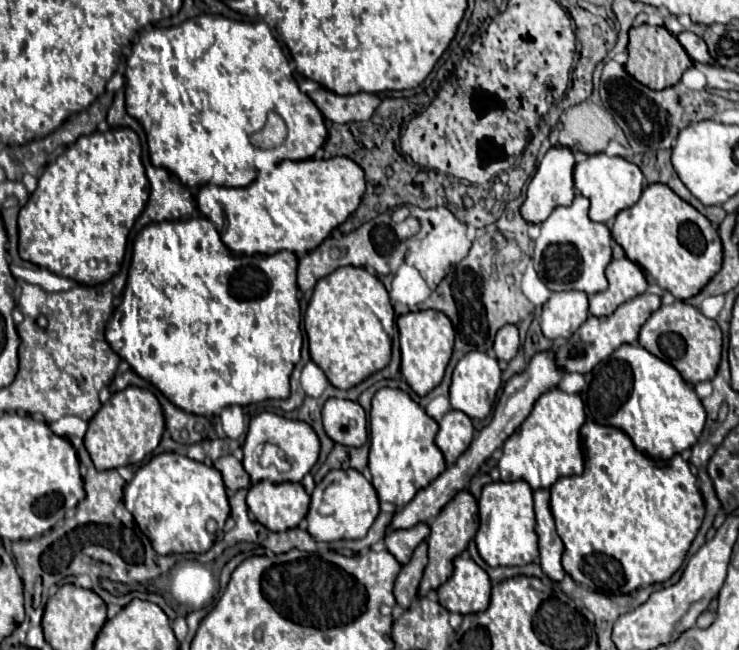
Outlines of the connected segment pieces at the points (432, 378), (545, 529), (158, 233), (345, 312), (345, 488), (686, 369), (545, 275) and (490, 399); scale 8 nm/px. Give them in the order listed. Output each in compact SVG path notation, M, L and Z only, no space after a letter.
M422 310L422 312L410 312L396 320L398 332L400 332L400 350L402 350L402 376L408 382L408 386L418 394L426 396L432 388L436 388L442 378L444 370L452 356L454 346L454 328L450 320L446 320L446 314L436 310Z
M536 490L534 492L534 510L536 510L536 534L538 534L538 550L540 550L540 566L548 580L562 582L564 568L560 564L564 544L554 528L554 518L550 512L550 492Z
M192 218L192 220L178 220L178 222L148 224L148 226L138 234L138 238L136 238L136 242L134 242L134 248L132 248L132 264L130 264L130 272L128 272L128 282L126 282L126 288L124 288L120 306L116 308L116 312L112 314L112 318L110 318L108 324L106 324L106 342L110 344L110 348L114 348L114 352L118 352L118 356L120 356L122 360L126 360L126 362L132 366L132 370L134 370L140 378L152 382L176 408L182 408L182 410L188 412L188 414L196 414L196 416L218 416L226 406L234 406L234 404L238 404L238 406L248 406L248 404L262 402L262 400L288 398L288 396L290 396L290 384L288 384L288 380L290 380L290 374L292 374L294 366L298 364L298 360L301 358L301 349L303 345L303 333L300 328L302 313L300 304L298 304L298 298L296 298L296 294L298 294L298 286L296 286L296 266L298 266L298 260L296 260L296 256L294 256L292 252L278 252L278 254L272 254L272 256L262 254L262 258L260 258L260 256L240 256L240 254L230 252L230 250L222 244L222 240L220 240L220 236L218 236L214 224L210 224L210 220L206 220L206 218Z
M344 266L334 270L330 276L322 278L312 294L312 300L304 314L304 328L308 334L312 362L318 364L332 386L348 390L360 384L370 374L388 366L392 354L392 328L395 328L395 314L386 294L386 288L379 278L366 272L364 268Z
M334 470L324 476L324 480L314 488L310 510L306 516L308 532L314 540L358 540L364 538L372 522L376 520L378 496L374 486L358 470Z
M676 300L674 304L668 306L660 306L644 322L638 342L660 360L672 364L690 386L704 380L712 380L720 364L720 354L722 354L720 326L716 324L716 320L706 318L698 308L682 300Z
M576 196L570 206L554 208L554 212L540 226L540 236L534 242L532 262L542 282L554 292L580 290L586 294L596 294L608 286L604 270L612 260L612 236L604 224L588 218L588 206L590 202L584 196Z
M468 352L454 368L450 384L450 404L454 410L464 412L468 418L486 418L494 406L496 392L500 388L500 366L498 360L484 352Z

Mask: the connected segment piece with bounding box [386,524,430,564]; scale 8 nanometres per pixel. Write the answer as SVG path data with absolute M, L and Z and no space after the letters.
M416 524L410 530L394 530L386 534L386 546L388 552L400 562L400 564L408 564L412 558L412 552L416 550L416 546L426 540L430 534L428 524Z

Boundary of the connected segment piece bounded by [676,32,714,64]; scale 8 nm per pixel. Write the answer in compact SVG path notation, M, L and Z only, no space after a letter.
M680 32L676 38L678 38L678 42L682 44L682 48L688 52L688 56L692 60L702 62L702 64L714 64L714 60L710 60L706 42L700 36L696 36L694 32Z

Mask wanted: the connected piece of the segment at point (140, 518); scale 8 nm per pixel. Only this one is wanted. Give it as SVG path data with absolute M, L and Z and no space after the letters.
M176 452L158 454L146 466L139 468L131 482L124 487L124 504L127 510L134 514L135 523L148 536L148 540L152 542L152 548L158 554L184 554L184 552L210 550L210 546L215 542L215 536L207 530L208 522L213 520L212 522L216 522L222 528L230 514L222 474L212 466L190 460L188 456L182 456Z

